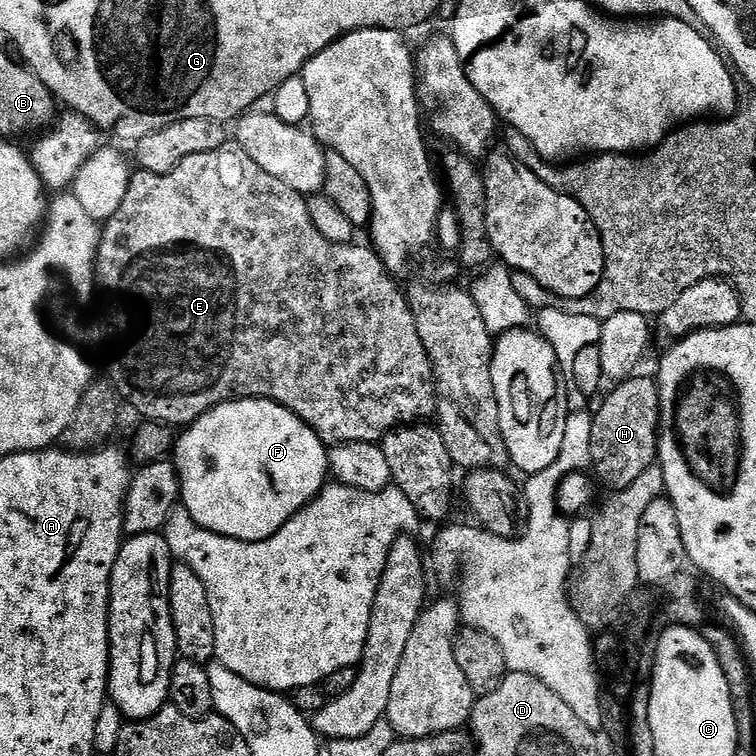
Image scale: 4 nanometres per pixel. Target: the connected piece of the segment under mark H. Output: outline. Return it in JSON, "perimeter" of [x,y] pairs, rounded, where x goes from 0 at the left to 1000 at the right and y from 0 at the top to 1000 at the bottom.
{"perimeter":[[[837,495],[828,503],[819,504],[813,509],[815,513],[799,530],[794,534],[794,541],[787,541],[783,552],[783,567],[780,569],[780,601],[783,602],[783,612],[780,615],[782,623],[786,626],[787,634],[795,640],[799,639],[802,644],[810,646],[811,652],[821,651],[828,643],[833,643],[833,638],[840,638],[856,619],[864,618],[869,612],[870,604],[868,602],[868,590],[870,586],[870,562],[873,558],[873,541],[870,538],[870,508],[861,496],[847,497],[848,495]]]}

